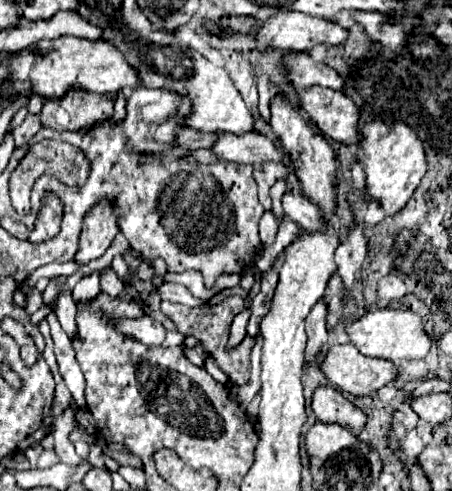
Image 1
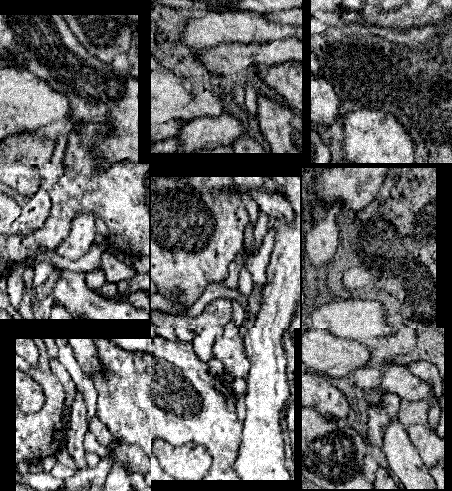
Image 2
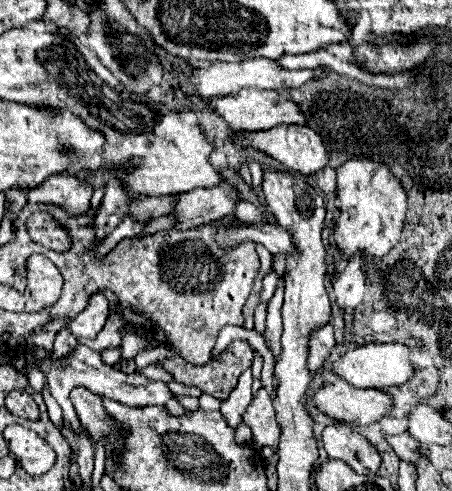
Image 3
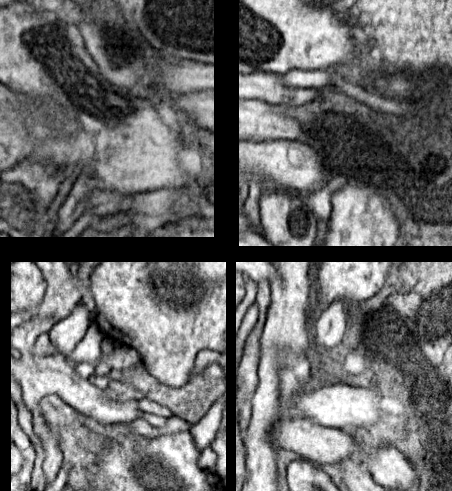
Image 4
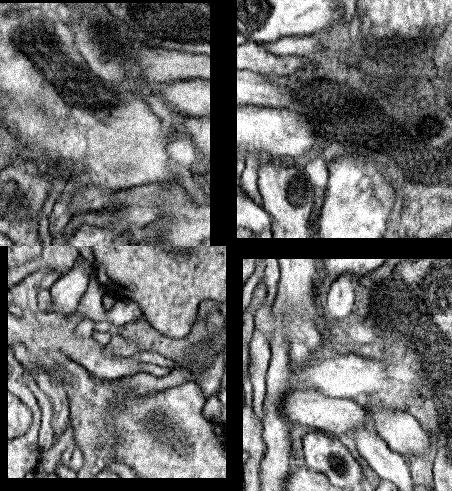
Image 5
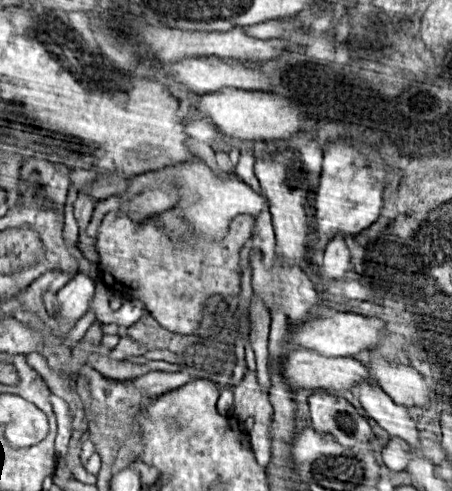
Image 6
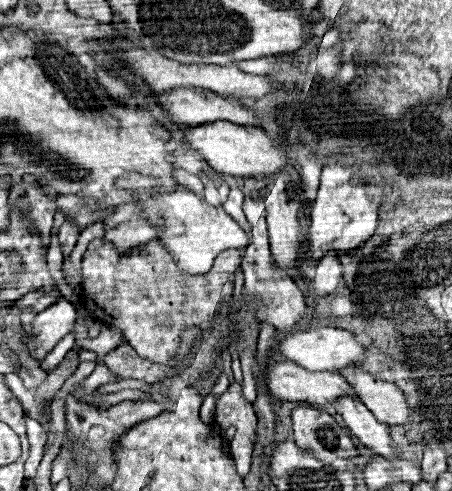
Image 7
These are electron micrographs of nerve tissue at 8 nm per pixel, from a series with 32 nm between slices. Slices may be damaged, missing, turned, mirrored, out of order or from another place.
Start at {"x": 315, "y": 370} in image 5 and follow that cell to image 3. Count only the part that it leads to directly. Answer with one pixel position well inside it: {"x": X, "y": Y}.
{"x": 380, "y": 366}

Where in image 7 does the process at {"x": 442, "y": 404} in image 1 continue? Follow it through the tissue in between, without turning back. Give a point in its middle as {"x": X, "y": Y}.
{"x": 386, "y": 402}

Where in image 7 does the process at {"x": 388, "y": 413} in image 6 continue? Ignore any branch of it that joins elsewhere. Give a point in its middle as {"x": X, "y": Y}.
{"x": 353, "y": 413}

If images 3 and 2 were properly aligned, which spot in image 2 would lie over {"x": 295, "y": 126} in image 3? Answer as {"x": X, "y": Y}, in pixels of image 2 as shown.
{"x": 295, "y": 64}

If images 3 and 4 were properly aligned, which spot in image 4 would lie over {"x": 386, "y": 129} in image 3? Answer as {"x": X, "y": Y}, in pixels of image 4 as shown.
{"x": 388, "y": 156}

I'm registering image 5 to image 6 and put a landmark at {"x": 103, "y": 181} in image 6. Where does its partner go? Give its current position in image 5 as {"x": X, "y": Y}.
{"x": 79, "y": 196}

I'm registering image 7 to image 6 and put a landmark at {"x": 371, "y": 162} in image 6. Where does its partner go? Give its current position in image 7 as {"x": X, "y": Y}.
{"x": 370, "y": 179}

